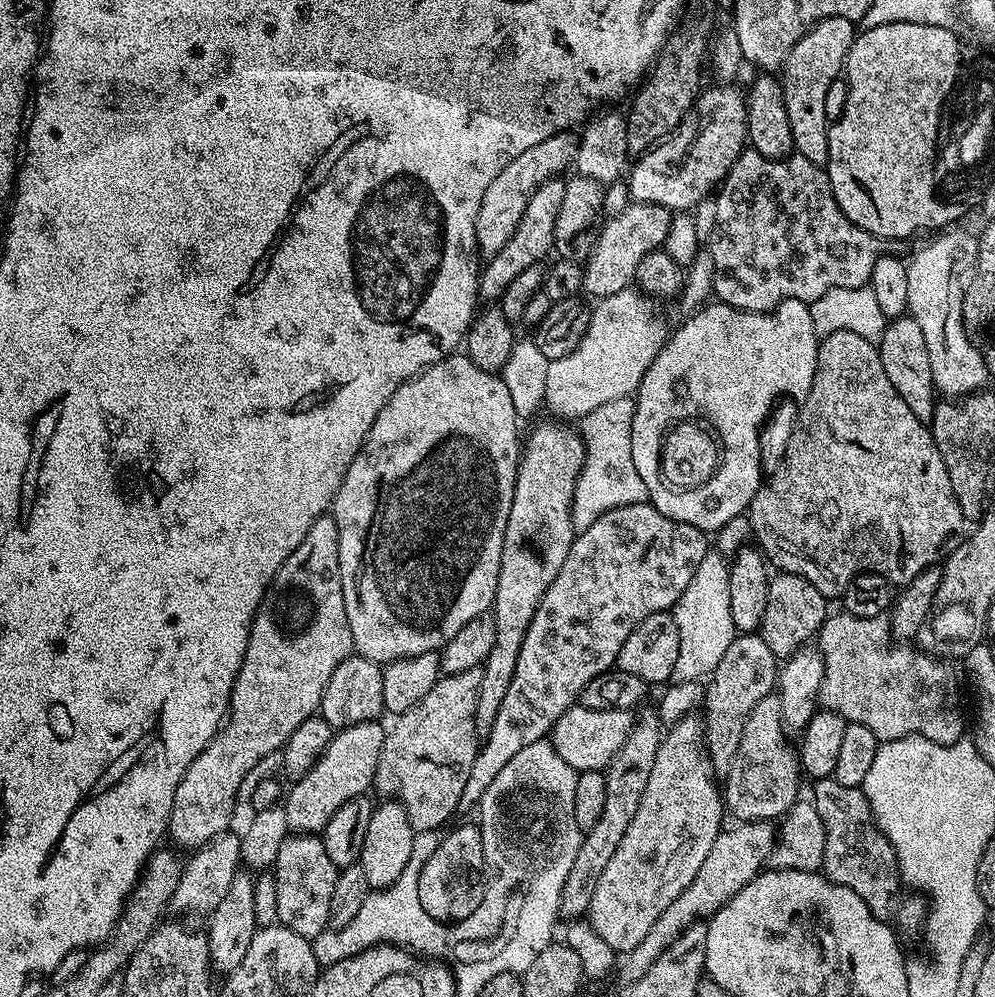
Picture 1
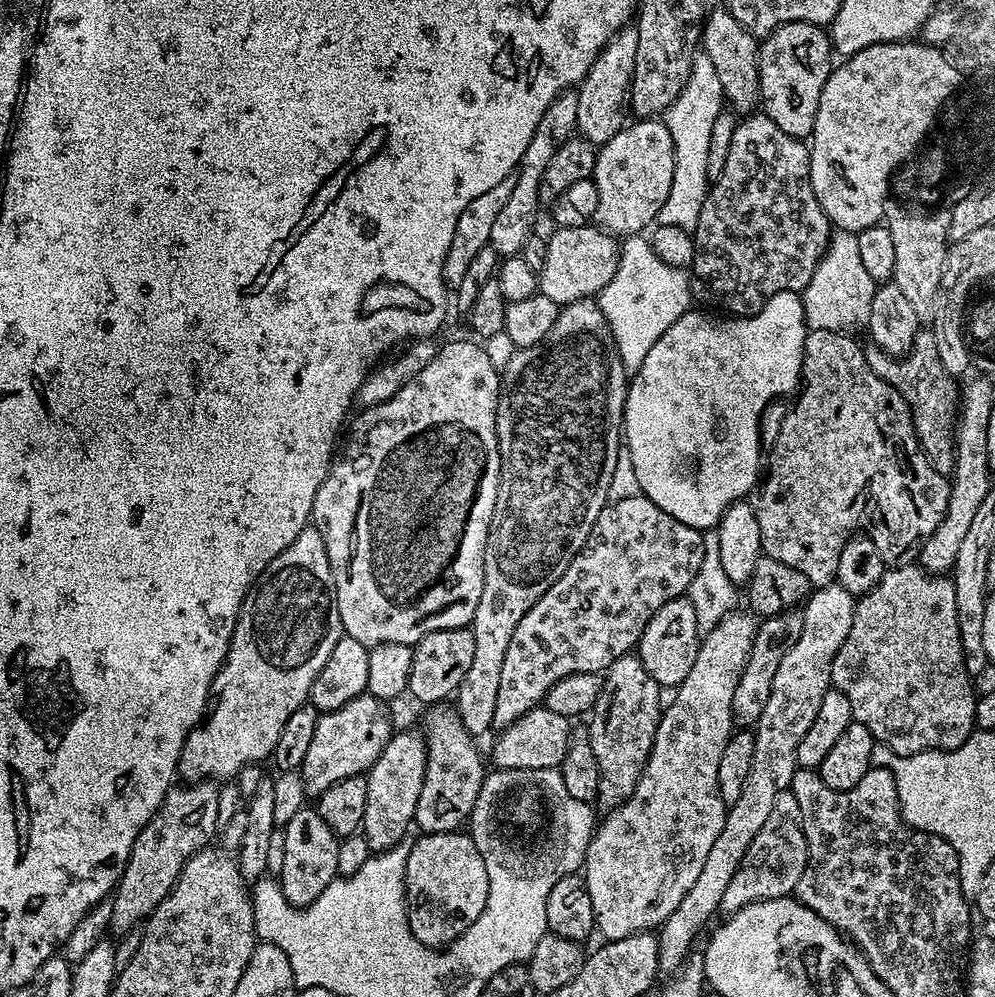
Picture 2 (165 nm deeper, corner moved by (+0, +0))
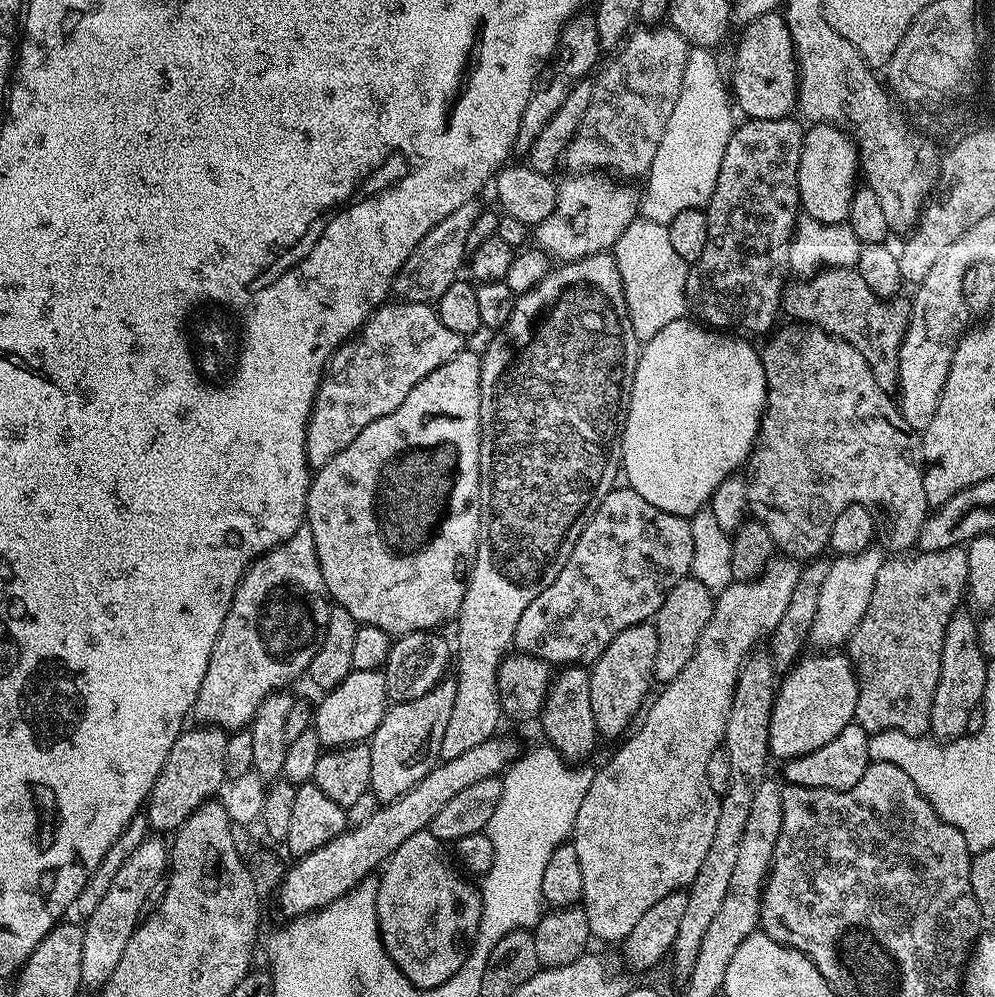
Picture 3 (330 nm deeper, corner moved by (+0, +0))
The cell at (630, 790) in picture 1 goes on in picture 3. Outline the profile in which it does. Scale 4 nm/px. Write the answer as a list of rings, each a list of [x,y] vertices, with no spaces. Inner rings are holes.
[[[655,623],[635,624],[622,630],[622,634],[618,634],[618,638],[614,638],[590,665],[590,706],[594,709],[596,731],[601,737],[623,737],[629,731],[628,723],[641,715],[649,699],[648,687],[654,684],[654,654],[658,654]]]

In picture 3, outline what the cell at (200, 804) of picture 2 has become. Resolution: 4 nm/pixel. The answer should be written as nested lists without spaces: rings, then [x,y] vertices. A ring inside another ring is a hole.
[[[215,726],[195,727],[181,731],[174,746],[170,746],[170,754],[166,754],[166,762],[162,765],[146,801],[149,829],[156,831],[157,828],[160,832],[168,832],[167,834],[175,833],[199,804],[213,799],[226,783],[224,767],[229,733]]]

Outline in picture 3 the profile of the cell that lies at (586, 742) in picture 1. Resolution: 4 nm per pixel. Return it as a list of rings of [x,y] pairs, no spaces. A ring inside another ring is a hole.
[[[505,734],[491,736],[486,742],[474,746],[474,750],[466,750],[458,758],[440,760],[436,767],[418,782],[406,794],[396,800],[381,803],[380,808],[362,826],[351,826],[340,836],[336,836],[326,846],[318,846],[310,854],[299,857],[292,869],[283,873],[278,884],[280,892],[280,908],[285,917],[307,916],[319,908],[344,896],[352,891],[357,884],[361,884],[367,876],[373,875],[410,838],[410,834],[425,831],[432,820],[454,798],[454,794],[462,794],[474,782],[496,778],[501,775],[521,755],[519,748],[510,737]]]

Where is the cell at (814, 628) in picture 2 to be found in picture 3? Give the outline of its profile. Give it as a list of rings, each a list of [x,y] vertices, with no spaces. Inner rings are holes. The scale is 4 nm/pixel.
[[[871,546],[853,556],[836,556],[829,563],[822,591],[818,593],[818,610],[814,613],[814,622],[808,631],[807,643],[811,646],[813,644],[813,649],[839,649],[851,637],[858,622],[862,622],[866,606],[870,606],[870,598],[874,594],[878,570],[882,570],[886,563],[885,549],[881,548]]]

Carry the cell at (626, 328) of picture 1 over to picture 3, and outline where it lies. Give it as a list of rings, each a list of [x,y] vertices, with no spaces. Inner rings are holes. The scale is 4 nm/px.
[[[637,218],[626,226],[614,249],[618,274],[626,294],[630,326],[641,342],[654,338],[662,326],[685,315],[684,291],[690,264],[673,249],[667,224]]]

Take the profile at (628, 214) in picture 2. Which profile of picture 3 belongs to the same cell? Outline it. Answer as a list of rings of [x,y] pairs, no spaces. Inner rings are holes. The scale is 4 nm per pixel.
[[[591,171],[569,177],[565,184],[559,185],[556,205],[550,216],[534,228],[535,243],[549,257],[556,259],[557,256],[557,261],[560,262],[581,260],[615,249],[626,226],[630,226],[630,222],[638,216],[638,192],[628,185],[631,183],[607,184],[606,181],[599,180],[604,178]]]

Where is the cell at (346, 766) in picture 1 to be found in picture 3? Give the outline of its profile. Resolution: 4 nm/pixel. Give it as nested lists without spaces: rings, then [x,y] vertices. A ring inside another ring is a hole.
[[[379,668],[353,670],[338,682],[338,686],[327,689],[314,708],[314,730],[325,749],[345,748],[347,744],[362,744],[371,741],[382,718],[387,714],[390,701],[386,690],[386,678]]]

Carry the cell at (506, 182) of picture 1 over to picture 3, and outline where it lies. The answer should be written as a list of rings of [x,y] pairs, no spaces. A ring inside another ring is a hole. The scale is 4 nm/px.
[[[479,199],[466,202],[454,210],[454,214],[442,218],[438,226],[434,226],[418,242],[418,246],[406,258],[406,262],[396,272],[396,277],[392,280],[392,292],[401,301],[410,304],[432,304],[440,300],[442,294],[446,294],[447,288],[454,283],[461,275],[466,264],[466,238],[470,238],[470,230],[474,227],[474,222],[478,222],[482,211]]]

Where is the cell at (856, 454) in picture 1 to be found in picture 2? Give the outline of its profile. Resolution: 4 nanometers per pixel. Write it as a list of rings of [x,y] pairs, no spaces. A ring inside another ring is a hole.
[[[830,330],[809,331],[804,343],[802,387],[795,397],[795,399],[797,398],[796,406],[780,424],[770,460],[768,462],[767,459],[766,467],[762,472],[762,479],[750,500],[754,510],[754,518],[758,518],[758,530],[762,530],[763,555],[774,558],[778,562],[786,562],[786,566],[794,566],[794,570],[806,574],[806,578],[813,586],[823,586],[835,581],[838,570],[838,554],[842,554],[842,546],[846,546],[846,542],[852,535],[864,529],[866,529],[867,535],[872,537],[874,546],[878,546],[878,554],[882,554],[885,565],[899,565],[907,557],[904,555],[907,554],[911,544],[913,546],[919,545],[930,534],[934,534],[934,530],[938,530],[948,505],[949,477],[938,474],[938,470],[934,470],[934,466],[926,458],[924,449],[921,448],[916,437],[912,412],[908,408],[908,403],[900,397],[896,388],[882,378],[878,378],[878,374],[874,374],[874,370],[870,370],[870,366],[864,357],[862,344],[856,340],[851,340],[852,338],[851,335],[831,332]]]

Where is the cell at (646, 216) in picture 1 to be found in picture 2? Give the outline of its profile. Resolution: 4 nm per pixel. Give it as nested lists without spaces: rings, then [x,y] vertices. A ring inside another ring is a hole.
[[[584,222],[575,228],[557,227],[555,231],[553,236],[547,237],[546,262],[538,273],[539,295],[561,306],[599,297],[610,278],[614,278],[614,270],[618,270],[620,244],[617,237],[599,226],[589,226]]]

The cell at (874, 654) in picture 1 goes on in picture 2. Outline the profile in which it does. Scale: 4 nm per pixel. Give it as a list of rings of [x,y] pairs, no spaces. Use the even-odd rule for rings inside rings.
[[[904,562],[899,566],[889,567],[878,582],[878,586],[874,586],[874,590],[870,590],[865,596],[856,600],[854,622],[850,622],[850,634],[846,634],[846,642],[842,642],[842,646],[834,658],[832,688],[846,694],[846,699],[850,702],[853,721],[866,726],[866,730],[870,730],[872,737],[877,742],[885,744],[892,751],[892,755],[913,756],[929,750],[950,752],[953,748],[960,748],[967,742],[977,727],[976,692],[972,689],[973,677],[969,676],[967,670],[964,669],[964,647],[958,630],[958,610],[954,606],[954,586],[947,575],[925,572],[919,563],[908,563]]]

